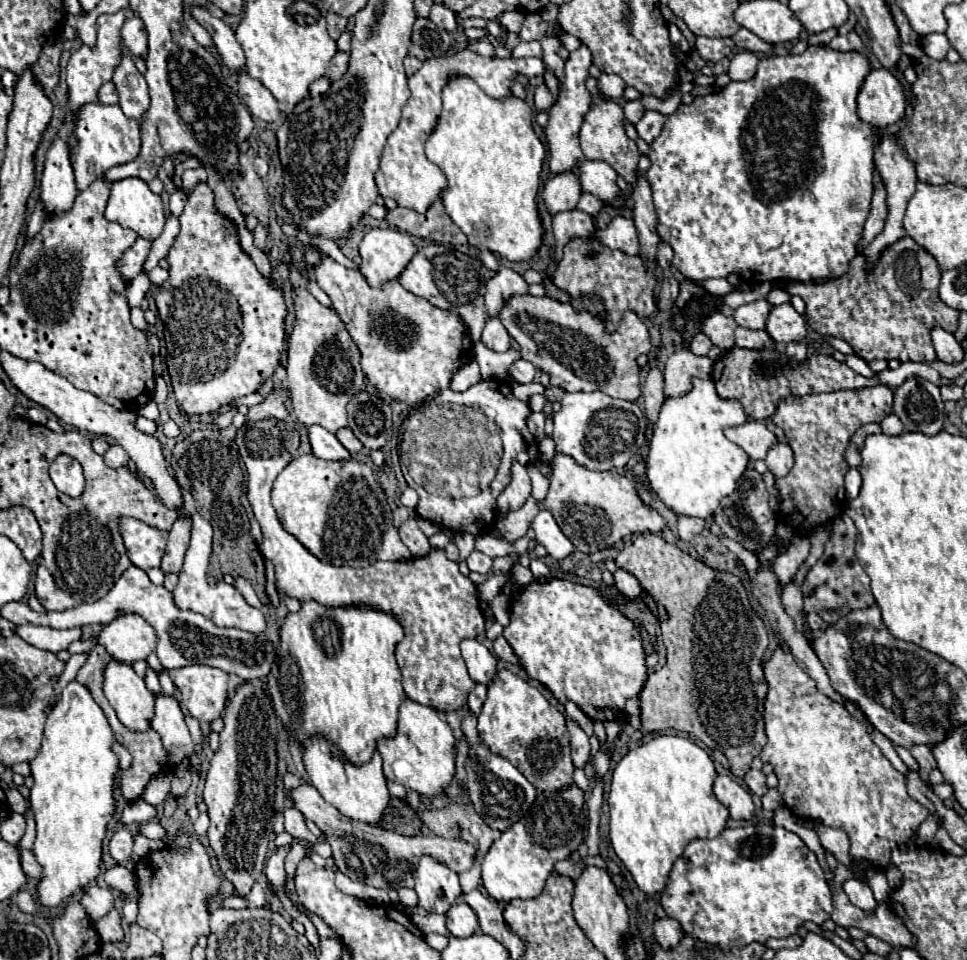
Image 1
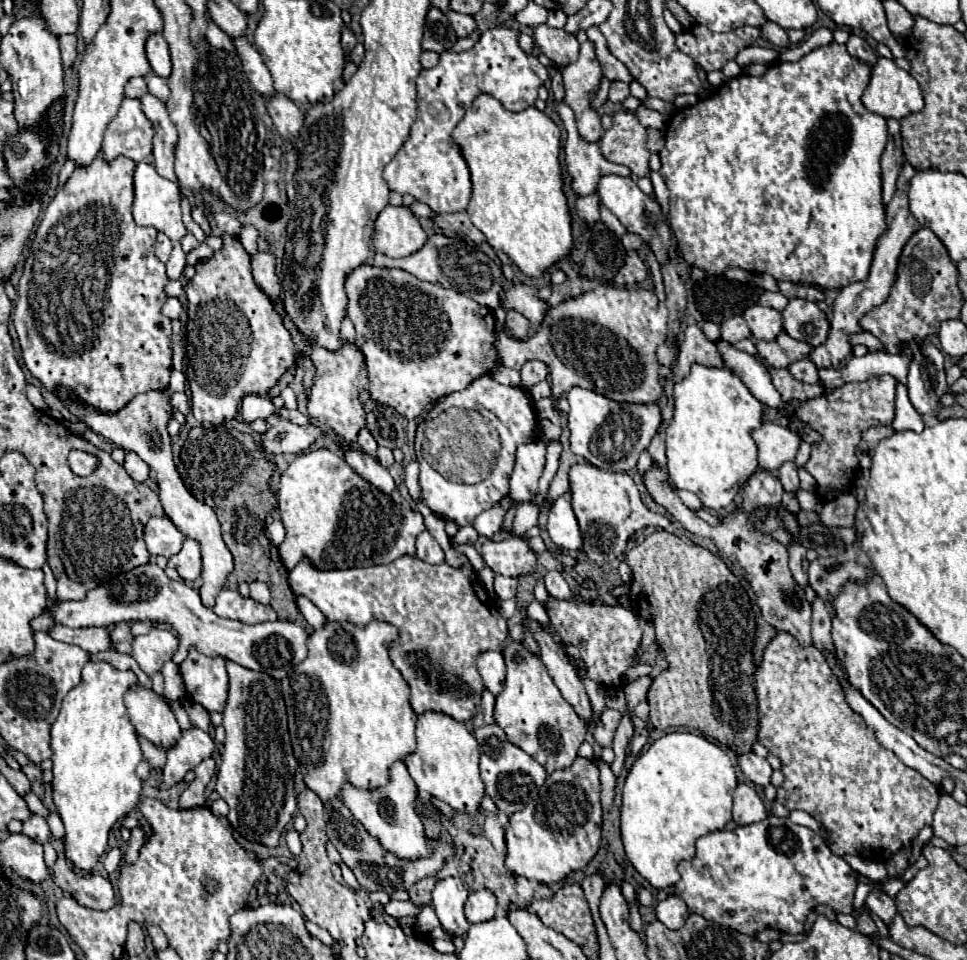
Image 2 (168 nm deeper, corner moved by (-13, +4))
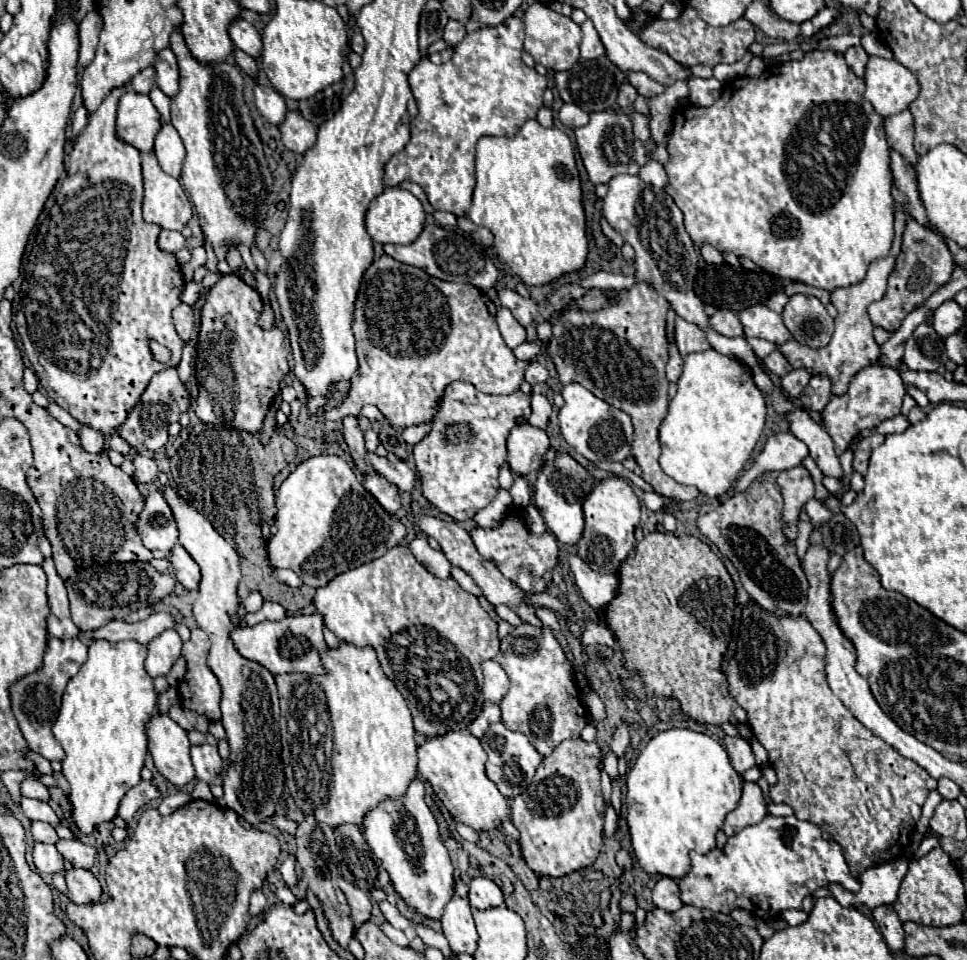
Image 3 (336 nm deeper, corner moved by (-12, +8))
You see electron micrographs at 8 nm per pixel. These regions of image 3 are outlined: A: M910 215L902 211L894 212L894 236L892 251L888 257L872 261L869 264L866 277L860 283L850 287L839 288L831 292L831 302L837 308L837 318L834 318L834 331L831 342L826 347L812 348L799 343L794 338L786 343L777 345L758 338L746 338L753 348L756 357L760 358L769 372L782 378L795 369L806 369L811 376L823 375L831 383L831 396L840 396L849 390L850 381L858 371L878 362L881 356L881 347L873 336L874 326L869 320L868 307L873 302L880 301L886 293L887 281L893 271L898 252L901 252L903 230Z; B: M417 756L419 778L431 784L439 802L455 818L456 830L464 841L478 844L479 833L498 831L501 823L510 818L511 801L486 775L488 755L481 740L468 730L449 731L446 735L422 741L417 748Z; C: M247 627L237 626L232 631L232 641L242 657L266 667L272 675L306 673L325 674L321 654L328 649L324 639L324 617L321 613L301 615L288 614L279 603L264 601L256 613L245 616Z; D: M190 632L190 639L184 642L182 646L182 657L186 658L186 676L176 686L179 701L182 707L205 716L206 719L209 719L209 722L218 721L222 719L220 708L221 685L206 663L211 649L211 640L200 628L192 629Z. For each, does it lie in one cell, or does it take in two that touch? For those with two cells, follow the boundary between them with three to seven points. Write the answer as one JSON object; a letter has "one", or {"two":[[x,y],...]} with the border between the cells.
{"A":{"two":[[762,360],[773,350],[778,350],[794,369]]},"B":{"two":[[455,822],[459,821],[467,824],[479,832]]},"C":{"two":[[288,614],[280,620],[264,620],[248,626]]},"D":"one"}

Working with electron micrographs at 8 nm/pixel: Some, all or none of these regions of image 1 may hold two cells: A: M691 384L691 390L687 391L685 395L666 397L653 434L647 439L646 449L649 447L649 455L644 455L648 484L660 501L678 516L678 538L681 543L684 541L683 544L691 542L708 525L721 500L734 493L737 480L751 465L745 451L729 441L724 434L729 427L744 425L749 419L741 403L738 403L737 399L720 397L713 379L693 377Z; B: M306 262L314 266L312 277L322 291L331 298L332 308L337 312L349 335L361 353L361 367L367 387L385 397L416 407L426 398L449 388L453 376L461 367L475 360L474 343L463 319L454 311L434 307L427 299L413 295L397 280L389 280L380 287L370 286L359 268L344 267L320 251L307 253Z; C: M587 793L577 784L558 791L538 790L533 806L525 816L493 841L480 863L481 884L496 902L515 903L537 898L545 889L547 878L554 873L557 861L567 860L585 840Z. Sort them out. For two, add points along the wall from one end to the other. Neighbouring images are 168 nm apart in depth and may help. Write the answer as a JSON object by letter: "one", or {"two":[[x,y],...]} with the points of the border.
{"A":{"two":[[678,516],[680,514],[687,514],[708,521]]},"B":"one","C":"one"}

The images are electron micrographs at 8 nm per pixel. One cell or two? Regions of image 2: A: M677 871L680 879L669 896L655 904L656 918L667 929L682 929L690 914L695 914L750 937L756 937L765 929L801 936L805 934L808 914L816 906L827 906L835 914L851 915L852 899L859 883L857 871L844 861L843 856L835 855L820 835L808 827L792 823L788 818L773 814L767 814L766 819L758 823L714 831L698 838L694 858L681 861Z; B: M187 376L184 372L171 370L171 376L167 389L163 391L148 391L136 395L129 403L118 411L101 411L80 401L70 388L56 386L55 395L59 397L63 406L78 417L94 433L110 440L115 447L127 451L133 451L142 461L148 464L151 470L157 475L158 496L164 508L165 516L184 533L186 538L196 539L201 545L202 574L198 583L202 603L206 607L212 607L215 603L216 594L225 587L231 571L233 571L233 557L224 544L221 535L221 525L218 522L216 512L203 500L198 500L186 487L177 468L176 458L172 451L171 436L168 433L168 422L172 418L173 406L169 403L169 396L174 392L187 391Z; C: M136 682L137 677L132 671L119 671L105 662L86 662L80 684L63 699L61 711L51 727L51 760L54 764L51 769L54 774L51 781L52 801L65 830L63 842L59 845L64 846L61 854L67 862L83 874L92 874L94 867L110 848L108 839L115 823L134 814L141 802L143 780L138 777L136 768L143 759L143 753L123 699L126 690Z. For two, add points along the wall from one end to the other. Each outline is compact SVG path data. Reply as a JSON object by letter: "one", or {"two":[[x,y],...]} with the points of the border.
{"A":{"two":[[670,892],[683,901],[690,913]]},"B":"one","C":"one"}

